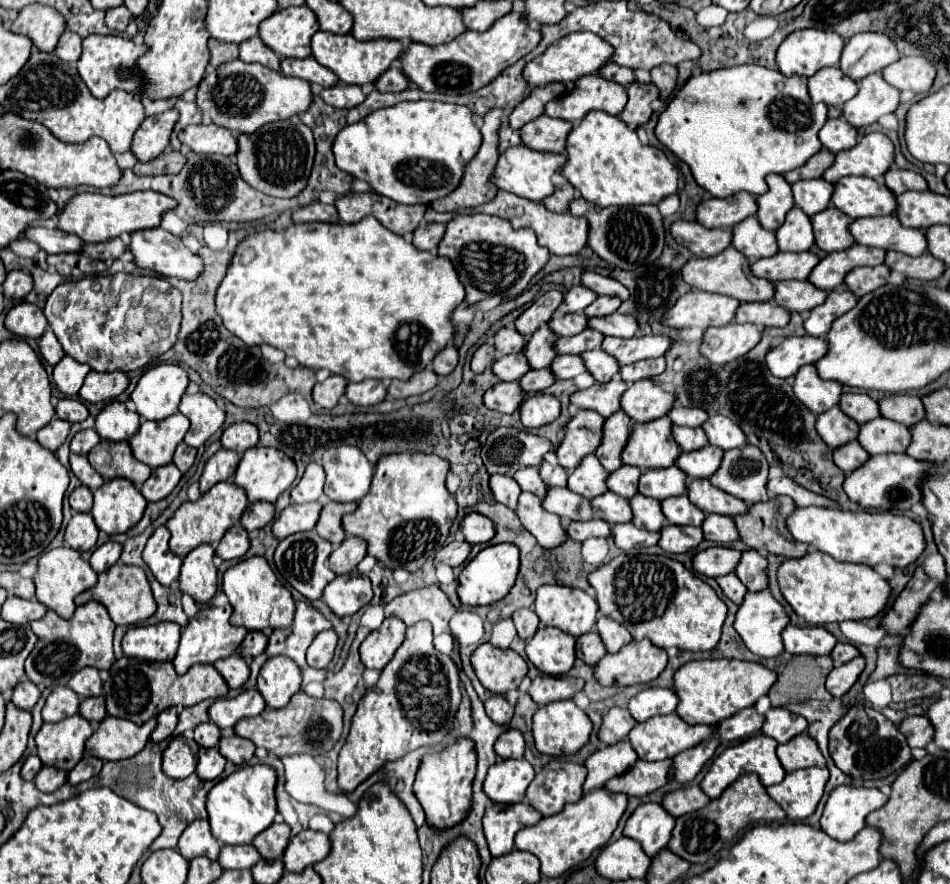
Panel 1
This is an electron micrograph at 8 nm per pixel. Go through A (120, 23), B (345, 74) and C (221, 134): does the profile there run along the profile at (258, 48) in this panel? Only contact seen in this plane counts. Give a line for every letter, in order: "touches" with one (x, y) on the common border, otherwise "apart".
A: apart
B: apart
C: apart

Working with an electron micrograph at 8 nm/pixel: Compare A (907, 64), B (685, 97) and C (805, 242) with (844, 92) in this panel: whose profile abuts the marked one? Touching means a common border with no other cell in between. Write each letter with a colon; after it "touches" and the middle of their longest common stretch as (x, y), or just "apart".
A: apart
B: touches (811, 98)
C: apart

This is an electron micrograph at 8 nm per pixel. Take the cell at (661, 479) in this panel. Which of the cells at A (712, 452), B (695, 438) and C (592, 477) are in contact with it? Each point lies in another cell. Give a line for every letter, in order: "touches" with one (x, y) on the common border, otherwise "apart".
A: touches (683, 471)
B: apart
C: apart

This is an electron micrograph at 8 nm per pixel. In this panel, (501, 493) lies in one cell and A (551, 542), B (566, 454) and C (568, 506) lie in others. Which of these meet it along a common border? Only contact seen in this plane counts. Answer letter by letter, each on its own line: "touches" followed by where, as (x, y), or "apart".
A: touches (517, 501)
B: apart
C: apart

